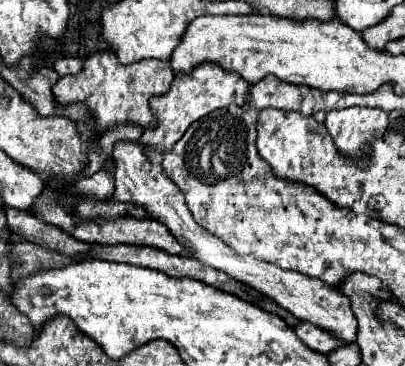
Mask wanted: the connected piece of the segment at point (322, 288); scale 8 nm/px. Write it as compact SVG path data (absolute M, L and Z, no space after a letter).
M115 142L111 156L117 164L115 198L121 202L133 202L137 206L145 206L149 214L153 214L155 220L165 224L183 246L189 246L189 250L193 250L193 258L197 258L199 262L205 262L207 266L213 266L215 270L223 270L225 274L237 278L239 282L255 288L257 292L275 300L281 308L289 310L295 318L303 322L311 322L323 330L329 330L341 342L345 344L355 342L357 320L355 320L355 314L351 312L349 298L339 288L327 286L319 278L309 278L305 274L281 270L253 256L239 256L235 254L235 250L225 246L225 242L221 242L219 238L213 238L213 234L209 234L205 228L193 222L193 216L189 214L189 208L185 206L185 198L181 198L181 192L177 190L177 186L173 186L173 182L167 178L167 174L163 172L159 164L151 164L147 160L145 150L139 142Z

